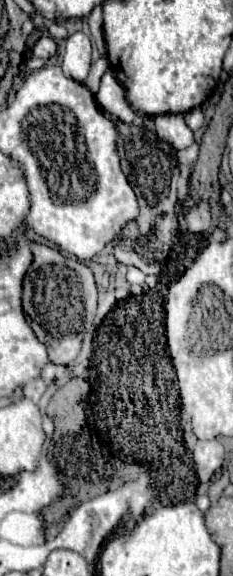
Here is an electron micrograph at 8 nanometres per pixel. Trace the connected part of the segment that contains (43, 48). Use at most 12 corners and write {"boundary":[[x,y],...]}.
{"boundary":[[43,35],[32,49],[33,56],[53,59],[57,45]]}

